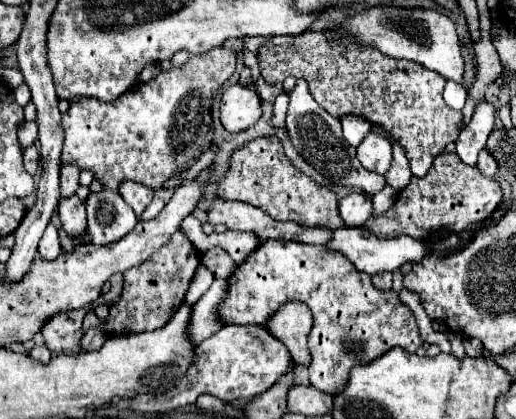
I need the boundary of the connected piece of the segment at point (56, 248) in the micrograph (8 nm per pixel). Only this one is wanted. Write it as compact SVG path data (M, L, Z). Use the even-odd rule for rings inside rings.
M53 224L47 226L43 238L39 240L39 256L43 260L55 260L61 252L61 246L59 246L59 238L57 238L57 228Z

